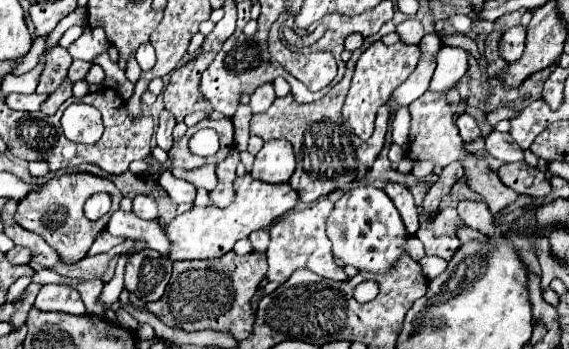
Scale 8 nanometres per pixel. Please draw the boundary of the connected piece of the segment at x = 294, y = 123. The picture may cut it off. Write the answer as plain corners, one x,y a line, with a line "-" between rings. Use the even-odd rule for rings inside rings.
391,21
387,23
391,24
384,25
378,33
365,38
362,47
352,52
350,61
346,63
344,79
340,83
336,83
322,99
318,99
314,103
300,105
300,103
296,103
296,99
292,95
286,95
282,99
276,99
266,112
252,115
252,121
250,121
252,135
262,137
264,141
286,139
294,145
296,173
292,175
290,185
300,195
302,203
312,203
318,197
328,195
336,189
342,189
348,183
352,183
354,179
364,177
384,145
384,135
386,135
386,125
388,125
388,103
380,109
378,125
376,125
372,137
368,141
364,141
362,147
358,147
360,151
356,151
356,139
352,139
352,129
350,129
350,125
344,123
340,109
342,109
344,97
350,89
354,67
356,67
356,61
360,55
387,33
395,32
395,24
392,24

